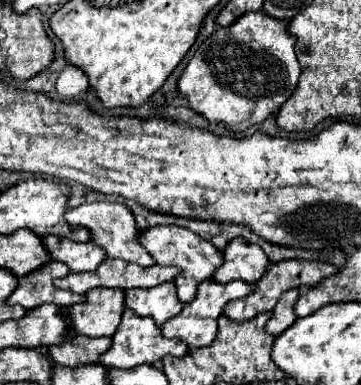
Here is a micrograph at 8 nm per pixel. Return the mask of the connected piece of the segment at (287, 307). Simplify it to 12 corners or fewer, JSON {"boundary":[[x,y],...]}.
{"boundary":[[298,290],[286,292],[266,324],[272,336],[282,334],[298,318]]}

